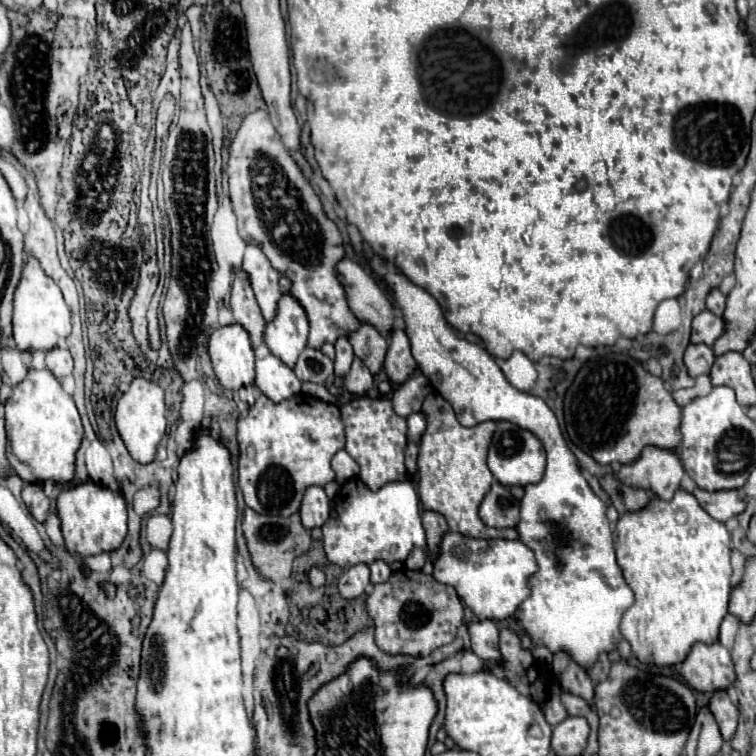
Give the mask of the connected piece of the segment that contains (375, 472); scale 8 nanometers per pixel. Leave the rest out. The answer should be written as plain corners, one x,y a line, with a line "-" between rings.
358,396
340,410
346,428
346,452
358,462
360,480
370,490
378,490
394,480
408,480
408,472
404,468
404,448
408,444
406,418
392,410
392,402
388,398

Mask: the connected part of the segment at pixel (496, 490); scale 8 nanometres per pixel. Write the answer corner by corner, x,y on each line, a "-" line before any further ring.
498,482
484,496
480,504
480,520
492,528
516,526
520,520
520,502
510,494
510,490

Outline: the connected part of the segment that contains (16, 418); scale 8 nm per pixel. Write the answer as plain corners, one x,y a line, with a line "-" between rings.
28,370
26,378
14,386
12,396
4,404
6,408
6,434
8,434
8,462
12,470
26,482
44,482
48,478
56,482
70,482
74,478
74,456
84,436
80,414
70,394
64,392
58,378
48,370

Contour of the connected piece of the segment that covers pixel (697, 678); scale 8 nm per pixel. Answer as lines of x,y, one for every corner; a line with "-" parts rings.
696,642
682,662
680,674
698,692
714,692
734,682
734,666
730,652
720,644

